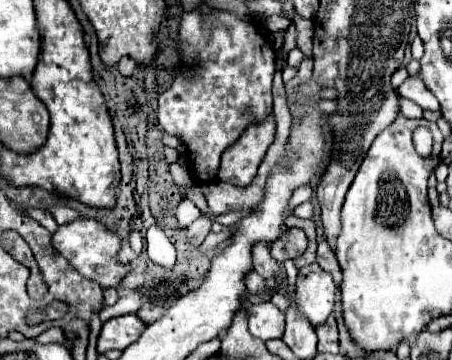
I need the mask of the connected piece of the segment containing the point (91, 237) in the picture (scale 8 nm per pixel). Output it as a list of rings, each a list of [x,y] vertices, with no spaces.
[[[76,219],[68,225],[60,225],[60,229],[52,235],[52,245],[60,255],[64,255],[72,263],[76,271],[96,281],[100,287],[116,287],[132,271],[126,263],[118,261],[122,239],[116,233],[108,231],[96,219]]]

